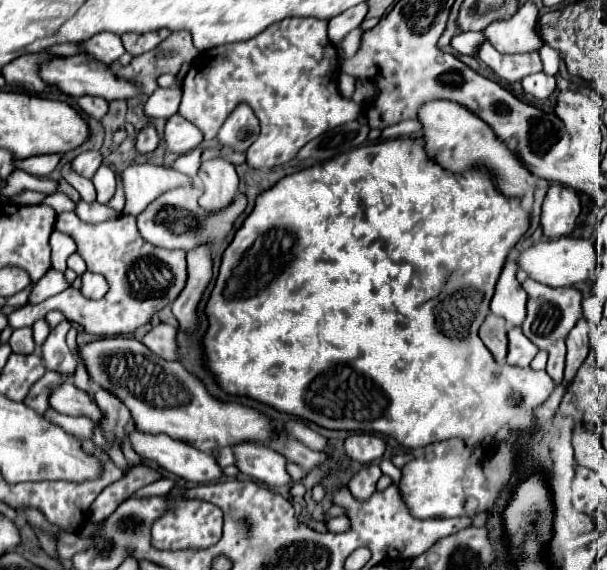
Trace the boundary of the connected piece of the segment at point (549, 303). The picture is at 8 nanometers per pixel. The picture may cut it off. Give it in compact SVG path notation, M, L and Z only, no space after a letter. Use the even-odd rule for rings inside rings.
M528 278L522 282L524 290L528 292L528 304L526 304L526 320L522 324L524 336L538 346L538 350L548 352L548 374L562 382L564 372L564 356L566 356L566 336L576 326L576 322L582 318L582 294L576 288L552 288L544 286L540 282L534 282Z

